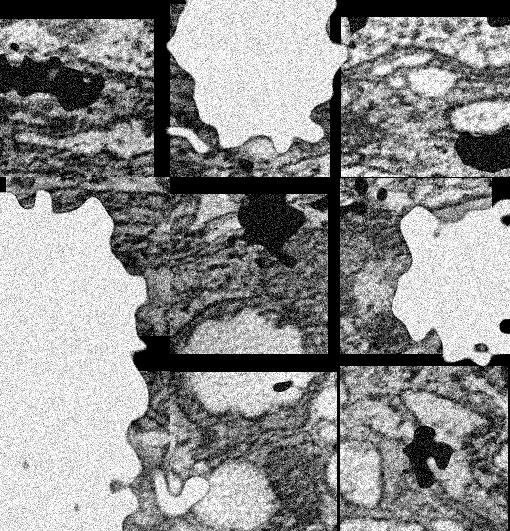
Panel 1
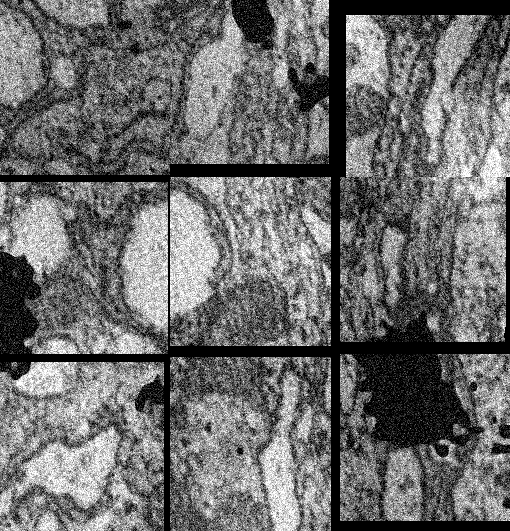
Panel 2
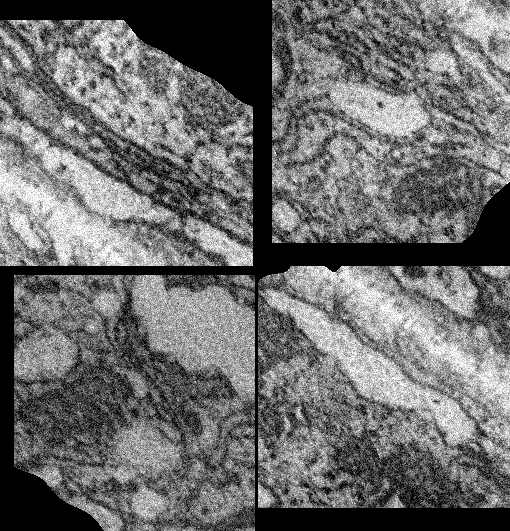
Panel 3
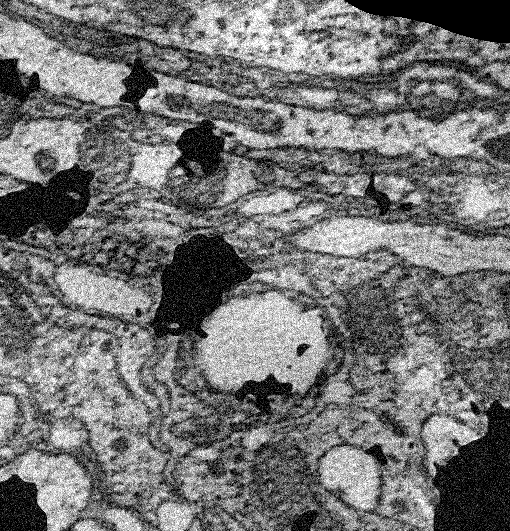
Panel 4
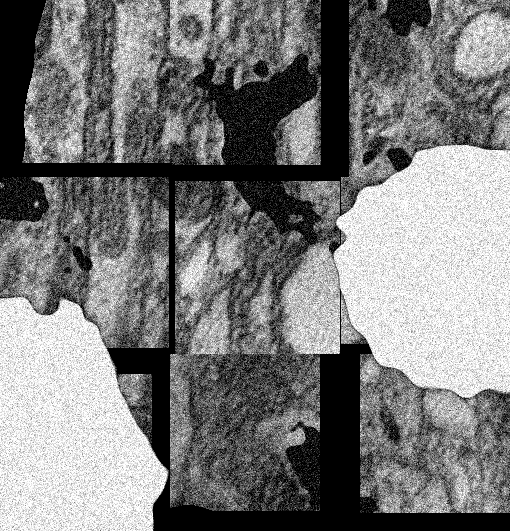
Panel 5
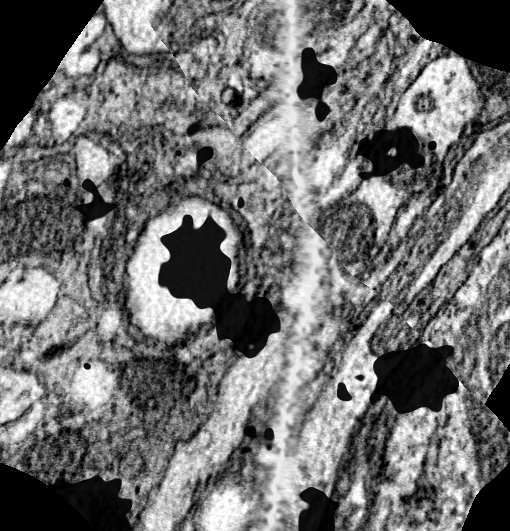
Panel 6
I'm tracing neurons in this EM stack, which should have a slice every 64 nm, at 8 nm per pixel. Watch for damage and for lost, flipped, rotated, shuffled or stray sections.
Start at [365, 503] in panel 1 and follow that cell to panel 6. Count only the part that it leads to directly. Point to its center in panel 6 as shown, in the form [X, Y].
[28, 304]

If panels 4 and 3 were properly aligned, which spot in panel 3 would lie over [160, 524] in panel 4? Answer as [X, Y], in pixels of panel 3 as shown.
[152, 513]

